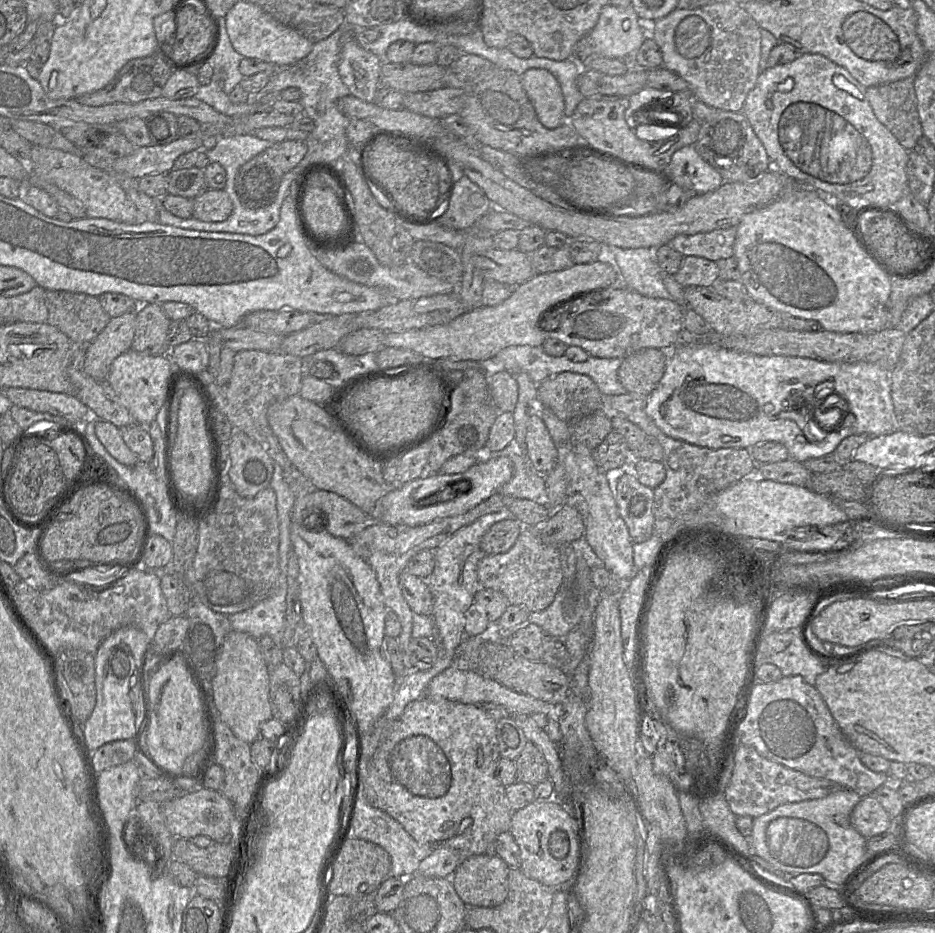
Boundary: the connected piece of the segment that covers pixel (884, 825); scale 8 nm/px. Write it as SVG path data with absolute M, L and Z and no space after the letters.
M874 794L861 798L850 814L851 825L866 839L891 827L891 817Z

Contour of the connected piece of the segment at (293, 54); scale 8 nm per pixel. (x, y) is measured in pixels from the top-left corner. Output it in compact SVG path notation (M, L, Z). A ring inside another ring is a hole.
M250 2L236 3L226 14L225 20L232 46L246 58L259 59L276 67L289 67L305 58L313 47L313 43L295 29L283 25Z

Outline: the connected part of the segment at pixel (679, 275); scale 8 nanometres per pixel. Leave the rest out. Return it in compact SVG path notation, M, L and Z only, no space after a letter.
M686 256L674 278L683 288L710 287L719 278L719 269L714 261L698 256Z

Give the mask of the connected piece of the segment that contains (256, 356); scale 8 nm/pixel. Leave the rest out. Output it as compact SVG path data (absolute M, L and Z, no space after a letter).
M241 350L236 352L230 380L219 386L208 385L215 399L217 408L222 411L235 431L242 431L261 444L270 457L282 468L283 477L295 497L305 496L317 488L288 459L268 420L268 408L275 402L300 393L302 375L302 358L281 352L261 350Z

